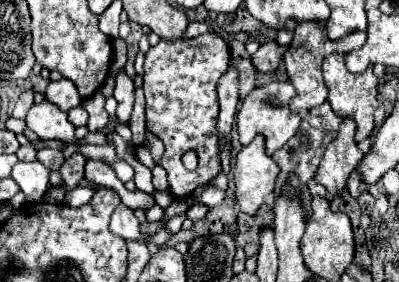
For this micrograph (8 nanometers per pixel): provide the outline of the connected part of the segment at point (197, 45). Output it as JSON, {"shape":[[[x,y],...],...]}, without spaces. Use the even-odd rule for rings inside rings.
{"shape":[[[206,33],[194,39],[180,39],[176,45],[168,45],[160,41],[156,47],[150,47],[146,53],[144,63],[144,93],[146,93],[146,129],[150,129],[154,135],[158,135],[164,141],[166,153],[160,161],[160,165],[168,171],[168,183],[170,193],[174,197],[190,197],[198,185],[204,185],[212,181],[222,171],[221,160],[218,157],[218,133],[216,133],[216,117],[218,117],[218,79],[228,71],[230,67],[230,45],[216,33]],[[194,149],[198,153],[198,167],[194,171],[188,171],[182,165],[182,155]]]}

